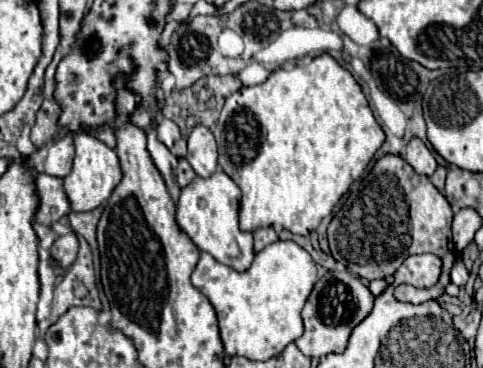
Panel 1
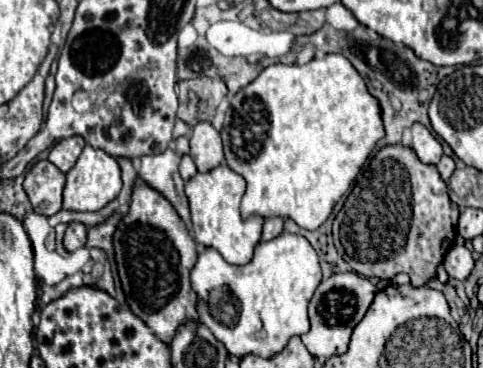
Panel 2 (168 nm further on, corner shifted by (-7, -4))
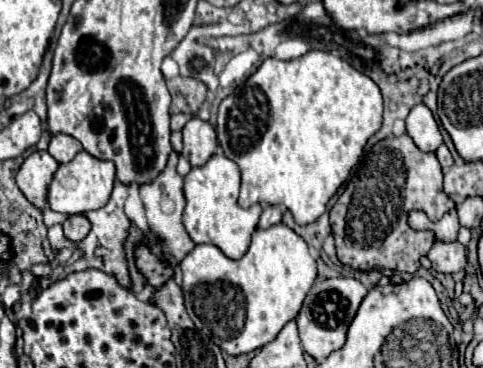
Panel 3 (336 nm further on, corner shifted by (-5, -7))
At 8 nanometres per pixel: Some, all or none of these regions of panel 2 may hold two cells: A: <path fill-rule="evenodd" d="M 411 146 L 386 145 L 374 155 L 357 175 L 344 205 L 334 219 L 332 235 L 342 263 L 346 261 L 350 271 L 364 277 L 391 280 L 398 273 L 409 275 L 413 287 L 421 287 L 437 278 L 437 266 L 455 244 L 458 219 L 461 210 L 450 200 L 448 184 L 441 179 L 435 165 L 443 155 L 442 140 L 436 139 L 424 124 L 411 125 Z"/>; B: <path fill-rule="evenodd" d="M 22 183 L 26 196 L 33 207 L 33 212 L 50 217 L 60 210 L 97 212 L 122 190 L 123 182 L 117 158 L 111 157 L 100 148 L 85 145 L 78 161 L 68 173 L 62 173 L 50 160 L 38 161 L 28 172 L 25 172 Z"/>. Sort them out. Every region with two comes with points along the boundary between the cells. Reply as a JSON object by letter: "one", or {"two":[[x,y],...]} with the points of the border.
{"A":{"two":[[411,146],[411,149],[424,163],[434,165]]},"B":{"two":[[65,174],[65,182],[61,193],[62,209]]}}

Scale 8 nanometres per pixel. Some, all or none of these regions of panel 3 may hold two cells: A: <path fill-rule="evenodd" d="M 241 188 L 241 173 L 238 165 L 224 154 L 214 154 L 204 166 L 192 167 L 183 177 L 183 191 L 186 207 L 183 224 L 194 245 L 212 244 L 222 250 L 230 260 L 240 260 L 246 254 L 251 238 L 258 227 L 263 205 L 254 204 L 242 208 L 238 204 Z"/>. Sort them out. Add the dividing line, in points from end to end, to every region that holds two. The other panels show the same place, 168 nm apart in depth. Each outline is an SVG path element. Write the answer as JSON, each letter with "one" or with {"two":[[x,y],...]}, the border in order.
{"A":"one"}

